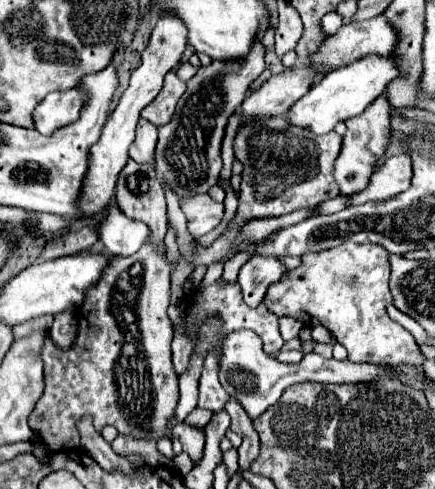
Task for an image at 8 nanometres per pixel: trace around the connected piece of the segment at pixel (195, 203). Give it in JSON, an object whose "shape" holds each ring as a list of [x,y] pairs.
{"shape":[[[190,195],[180,201],[188,219],[188,231],[194,239],[210,233],[224,217],[224,205],[216,203],[210,195]]]}

